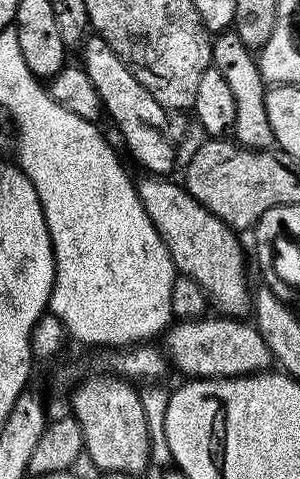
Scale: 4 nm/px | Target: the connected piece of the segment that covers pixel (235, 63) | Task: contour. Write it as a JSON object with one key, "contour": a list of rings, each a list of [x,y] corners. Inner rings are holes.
{"contour":[[[234,28],[223,30],[220,34],[214,35],[211,43],[211,64],[217,68],[217,72],[221,72],[221,77],[229,84],[233,95],[233,105],[237,111],[233,127],[234,141],[240,146],[249,147],[250,150],[265,150],[274,147],[275,137],[273,128],[269,124],[269,112],[265,112],[265,96],[269,84],[263,78],[252,47],[244,44]]]}

